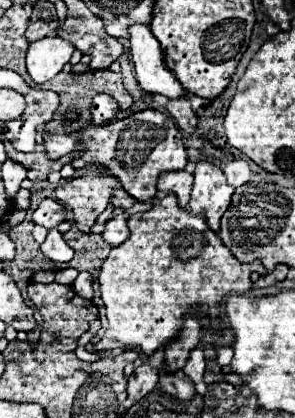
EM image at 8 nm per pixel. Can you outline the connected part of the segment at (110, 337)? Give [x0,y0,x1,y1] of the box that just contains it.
[95,193,267,355]

